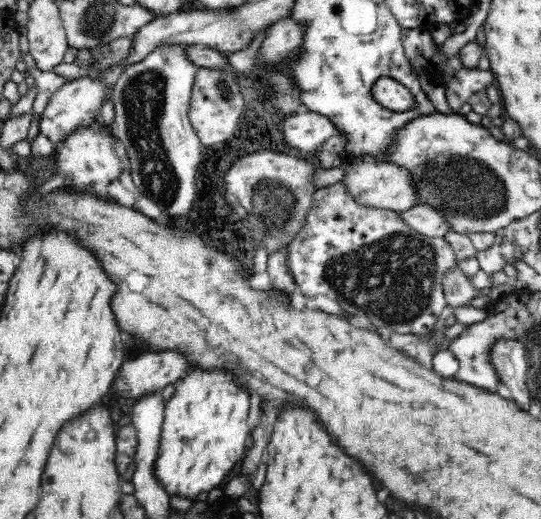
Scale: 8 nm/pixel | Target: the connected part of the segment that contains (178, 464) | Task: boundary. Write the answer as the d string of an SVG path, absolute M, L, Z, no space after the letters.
M192 371L178 385L176 393L166 402L160 449L155 463L155 479L169 497L195 502L202 493L210 493L226 484L238 471L246 451L250 427L246 423L250 411L250 397L238 387L234 377L224 371Z

